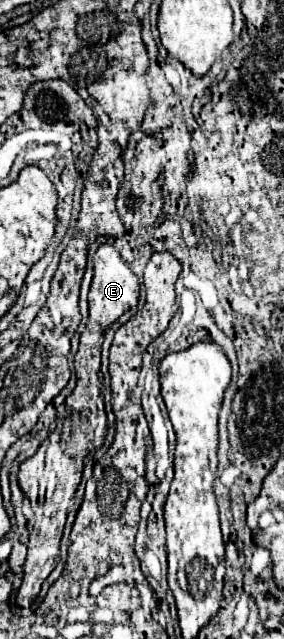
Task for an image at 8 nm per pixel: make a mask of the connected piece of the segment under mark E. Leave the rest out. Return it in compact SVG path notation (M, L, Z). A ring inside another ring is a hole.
M100 245L94 253L94 279L88 293L89 319L86 329L80 335L80 349L76 353L76 387L70 397L66 397L64 405L58 407L58 425L48 435L36 453L20 465L18 481L29 499L34 519L28 521L30 541L28 541L28 557L24 565L24 579L16 595L16 603L20 607L30 607L36 595L40 593L40 585L54 571L60 559L60 542L66 518L78 485L82 479L84 459L102 447L102 441L108 433L108 420L102 401L100 401L100 345L104 341L106 329L128 309L138 303L138 277L132 273L128 263L120 257L120 253L112 245Z

